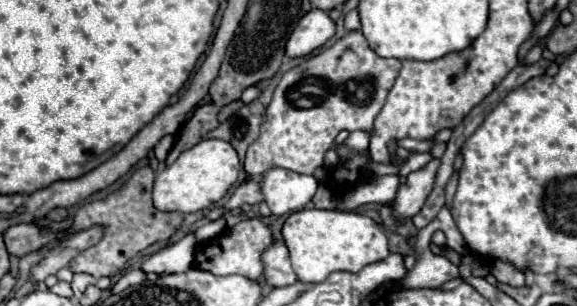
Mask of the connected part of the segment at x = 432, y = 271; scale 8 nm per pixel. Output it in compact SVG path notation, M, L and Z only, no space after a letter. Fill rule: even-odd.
M443 207L439 211L439 215L427 227L419 229L419 233L417 233L417 263L415 263L413 271L409 271L407 277L401 281L401 287L411 287L411 289L439 287L439 285L459 277L457 265L453 265L449 259L445 259L441 255L433 255L429 251L431 235L439 227L455 227L455 221L447 207Z

